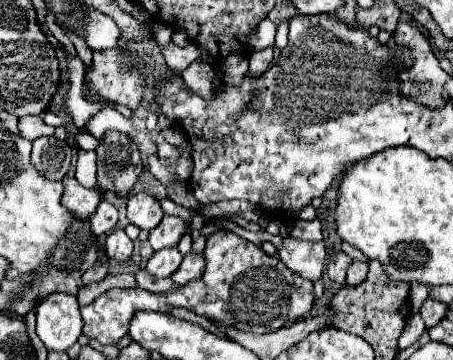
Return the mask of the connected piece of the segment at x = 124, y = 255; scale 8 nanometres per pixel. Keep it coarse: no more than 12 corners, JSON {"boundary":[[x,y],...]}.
{"boundary":[[122,229],[106,237],[104,251],[114,261],[128,261],[132,241]]}

